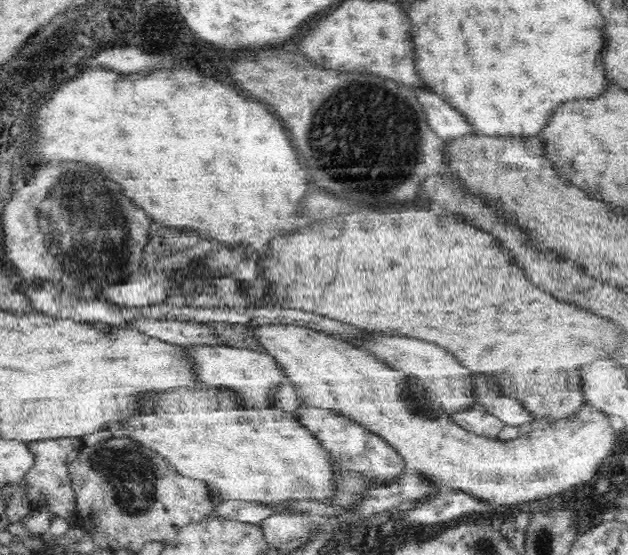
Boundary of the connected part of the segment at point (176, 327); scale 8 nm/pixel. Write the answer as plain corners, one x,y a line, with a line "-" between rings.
138,318
138,320
132,320
128,325
160,340
184,345
185,347
226,344
225,338
218,335
216,329
212,325
208,325
208,323

